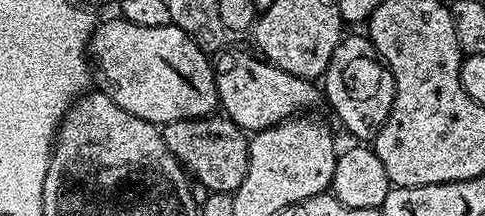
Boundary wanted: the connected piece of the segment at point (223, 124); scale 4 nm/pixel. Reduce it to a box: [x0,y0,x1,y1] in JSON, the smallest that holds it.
[163,115,249,194]

